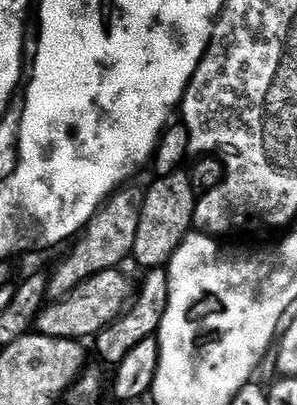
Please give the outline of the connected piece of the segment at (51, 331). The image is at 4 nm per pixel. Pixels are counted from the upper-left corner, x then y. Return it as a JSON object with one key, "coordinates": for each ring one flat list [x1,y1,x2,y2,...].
{"coordinates":[[123,269,107,270,90,276,74,292,64,298,49,301,36,317,35,333,66,340,92,340,110,325,119,314,128,309,134,297,134,282,124,275]]}

